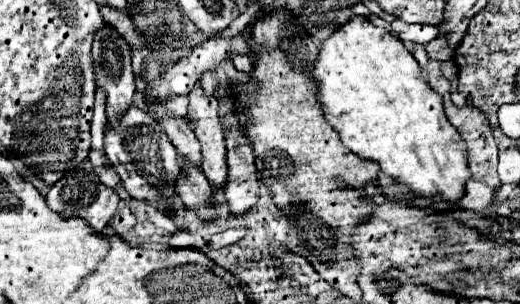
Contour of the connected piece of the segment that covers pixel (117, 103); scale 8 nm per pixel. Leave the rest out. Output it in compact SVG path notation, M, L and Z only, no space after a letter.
M105 23L105 27L101 31L97 31L97 35L93 35L91 55L95 57L95 65L93 65L95 83L99 89L105 91L107 125L117 127L119 117L125 115L125 111L133 103L133 95L135 95L135 77L131 71L131 45L109 23Z

